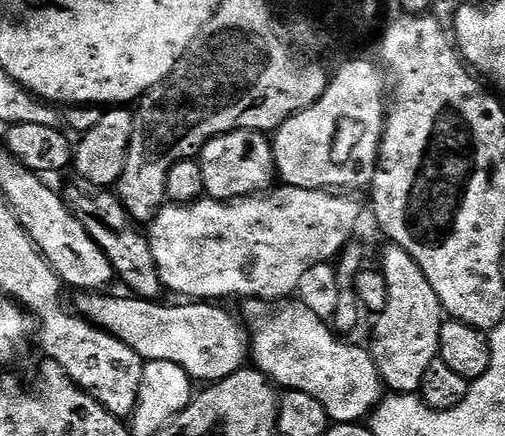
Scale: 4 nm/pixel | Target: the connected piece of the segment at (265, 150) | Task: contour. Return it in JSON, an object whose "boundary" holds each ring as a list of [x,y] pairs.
{"boundary":[[[232,131],[215,137],[203,145],[199,162],[205,195],[210,199],[228,201],[265,193],[275,183],[273,145],[270,136],[264,131]]]}

